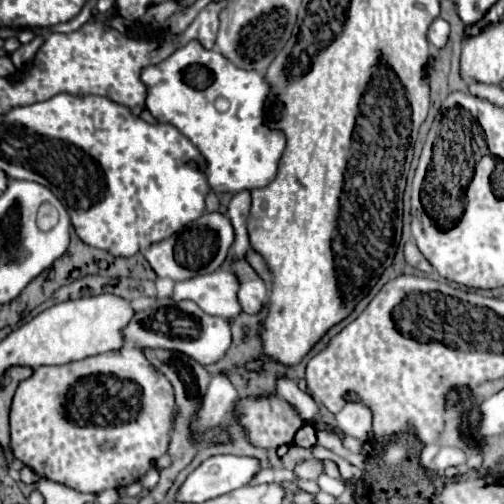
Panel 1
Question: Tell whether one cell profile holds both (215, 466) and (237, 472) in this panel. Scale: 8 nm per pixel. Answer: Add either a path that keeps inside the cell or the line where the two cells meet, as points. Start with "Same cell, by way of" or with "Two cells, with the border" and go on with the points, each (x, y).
Same cell, by way of (224, 463)

